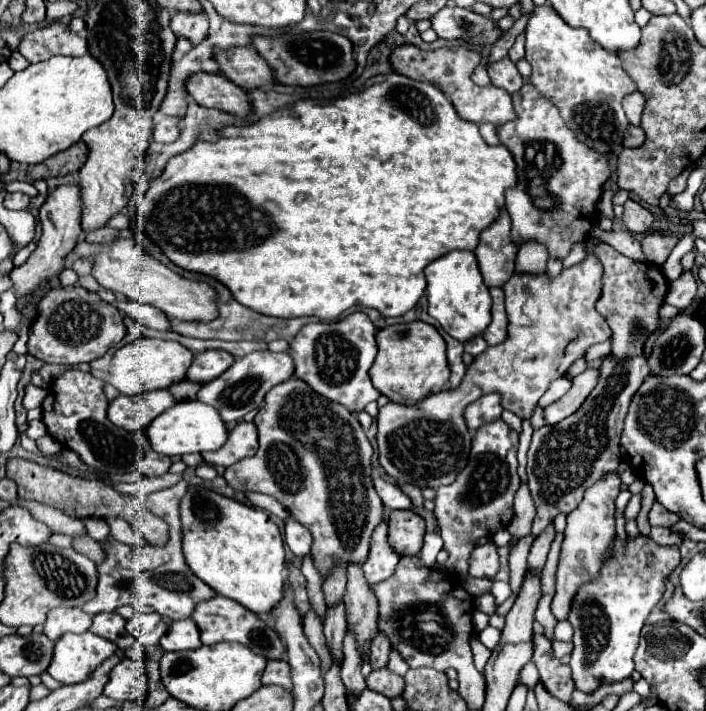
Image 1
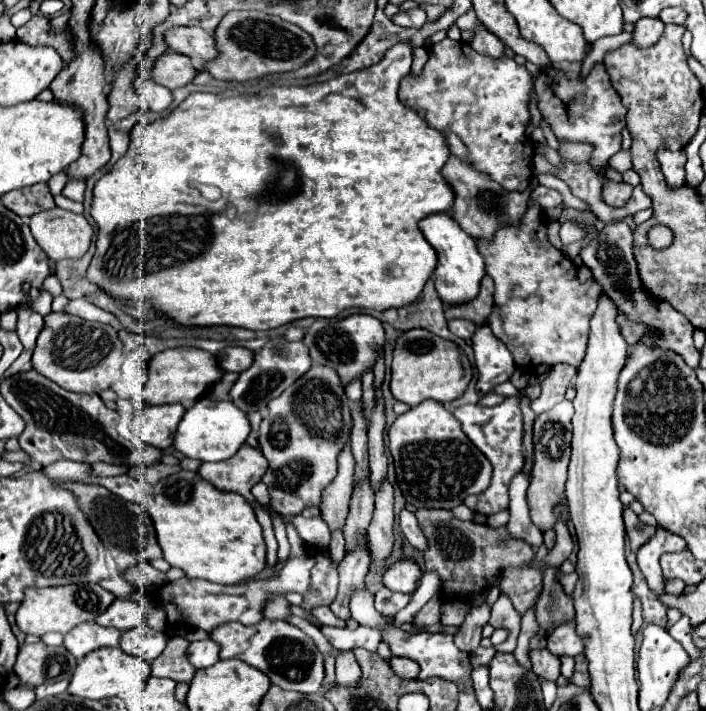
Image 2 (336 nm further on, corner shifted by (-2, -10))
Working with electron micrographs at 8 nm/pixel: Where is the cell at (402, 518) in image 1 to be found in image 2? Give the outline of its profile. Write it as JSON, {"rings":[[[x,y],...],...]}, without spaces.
{"rings":[[[400,558],[394,564],[390,564],[390,568],[386,570],[384,586],[394,592],[410,594],[420,584],[420,576],[422,576],[422,570],[414,558]]]}

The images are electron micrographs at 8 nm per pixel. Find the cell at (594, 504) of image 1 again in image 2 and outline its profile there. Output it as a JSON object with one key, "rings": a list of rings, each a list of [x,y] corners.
{"rings":[[[534,650],[530,654],[530,660],[538,676],[544,676],[546,680],[556,680],[560,676],[560,658],[556,654],[548,650]]]}

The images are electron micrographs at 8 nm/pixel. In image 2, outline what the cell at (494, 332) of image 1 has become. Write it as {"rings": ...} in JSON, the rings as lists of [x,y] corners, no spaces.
{"rings":[[[484,276],[480,284],[480,296],[468,304],[460,304],[460,308],[446,308],[446,318],[466,318],[474,322],[476,326],[484,326],[488,322],[488,316],[494,308],[494,282],[490,276]]]}

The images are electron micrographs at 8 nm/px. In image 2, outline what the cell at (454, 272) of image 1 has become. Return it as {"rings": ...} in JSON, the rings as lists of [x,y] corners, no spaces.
{"rings":[[[446,214],[428,216],[420,222],[420,230],[424,232],[424,238],[432,244],[432,248],[438,254],[438,266],[434,270],[434,284],[440,300],[444,306],[458,306],[474,300],[480,294],[480,282],[486,276],[484,260],[476,248],[474,238],[470,238],[458,224]]]}

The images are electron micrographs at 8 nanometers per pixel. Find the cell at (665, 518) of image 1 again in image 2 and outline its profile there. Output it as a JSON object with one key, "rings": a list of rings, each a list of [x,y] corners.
{"rings":[[[624,510],[624,522],[626,522],[626,534],[630,538],[630,546],[634,552],[638,552],[638,548],[644,546],[656,534],[656,528],[638,522],[638,516],[632,510]]]}

